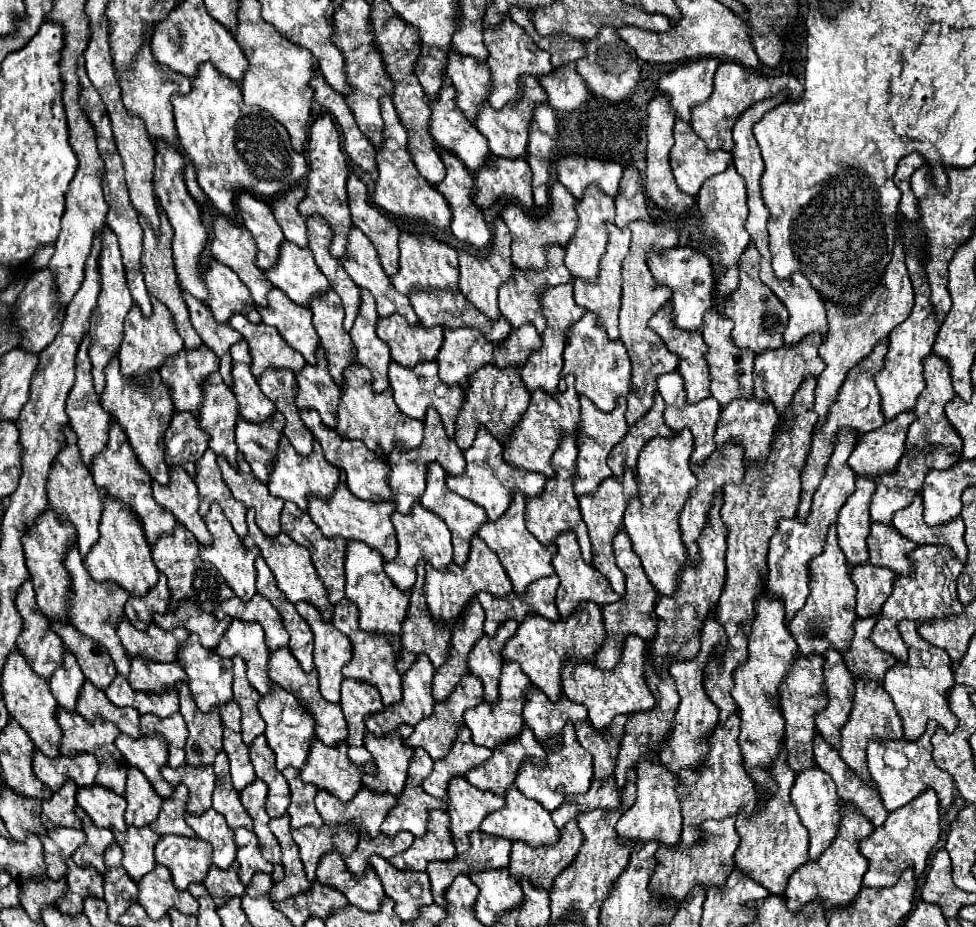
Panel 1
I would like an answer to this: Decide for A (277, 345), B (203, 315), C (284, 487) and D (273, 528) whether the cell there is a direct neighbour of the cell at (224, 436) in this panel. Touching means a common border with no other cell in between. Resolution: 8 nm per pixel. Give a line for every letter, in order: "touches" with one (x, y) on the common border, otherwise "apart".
A: apart
B: touches (224, 381)
C: apart
D: touches (228, 461)

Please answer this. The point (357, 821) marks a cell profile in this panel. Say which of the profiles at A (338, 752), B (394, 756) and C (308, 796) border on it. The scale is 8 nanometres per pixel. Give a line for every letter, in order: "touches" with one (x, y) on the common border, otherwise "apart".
A: touches (338, 797)
B: touches (381, 793)
C: touches (316, 808)

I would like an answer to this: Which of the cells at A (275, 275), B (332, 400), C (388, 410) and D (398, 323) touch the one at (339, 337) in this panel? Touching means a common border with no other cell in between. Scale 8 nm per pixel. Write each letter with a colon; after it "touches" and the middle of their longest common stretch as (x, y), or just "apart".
A: touches (318, 296)
B: touches (327, 368)
C: touches (345, 375)
D: apart

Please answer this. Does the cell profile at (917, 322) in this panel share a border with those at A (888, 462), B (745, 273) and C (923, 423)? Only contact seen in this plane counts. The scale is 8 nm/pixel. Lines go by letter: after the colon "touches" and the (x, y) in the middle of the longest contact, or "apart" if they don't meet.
A: touches (899, 414)
B: apart
C: touches (924, 380)

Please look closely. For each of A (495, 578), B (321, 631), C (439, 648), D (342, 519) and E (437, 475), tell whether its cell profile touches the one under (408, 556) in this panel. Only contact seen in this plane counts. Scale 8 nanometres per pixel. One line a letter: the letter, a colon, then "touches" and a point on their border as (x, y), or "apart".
A: touches (438, 569)
B: apart
C: touches (415, 573)
D: touches (396, 537)
E: touches (444, 524)

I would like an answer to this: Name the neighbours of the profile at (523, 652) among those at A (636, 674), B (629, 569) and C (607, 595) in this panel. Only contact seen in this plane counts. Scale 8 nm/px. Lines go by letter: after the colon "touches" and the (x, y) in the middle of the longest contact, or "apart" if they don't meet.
A: touches (571, 663)
B: touches (605, 633)
C: touches (579, 607)

